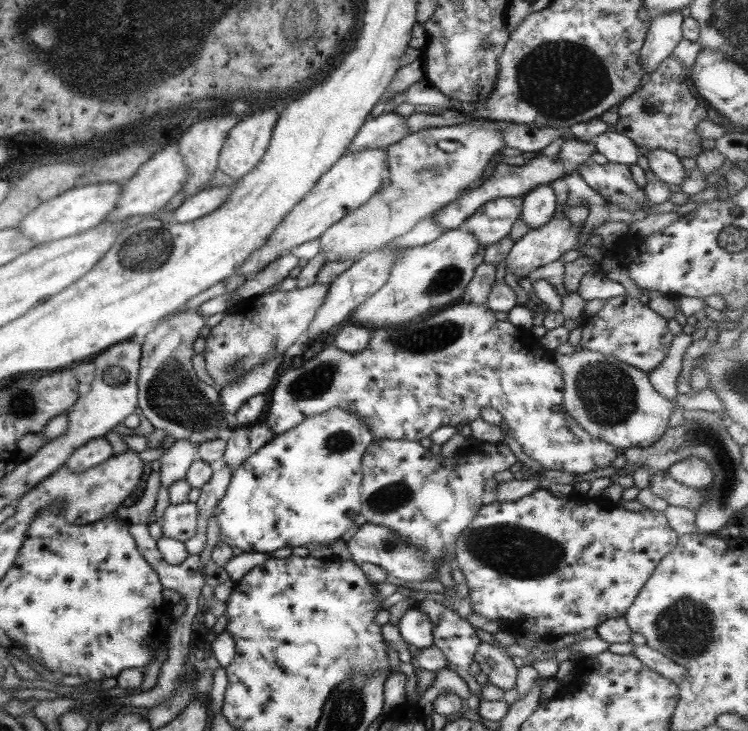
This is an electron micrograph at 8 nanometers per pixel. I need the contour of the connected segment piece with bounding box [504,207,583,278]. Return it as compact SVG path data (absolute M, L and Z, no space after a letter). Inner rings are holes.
M558 208L559 215L553 215L551 220L545 222L543 226L529 229L519 240L514 242L509 250L505 261L505 269L515 277L525 278L529 273L536 270L537 267L557 261L566 251L576 249L576 239L581 231L582 224L573 224L569 222L563 214L563 208Z

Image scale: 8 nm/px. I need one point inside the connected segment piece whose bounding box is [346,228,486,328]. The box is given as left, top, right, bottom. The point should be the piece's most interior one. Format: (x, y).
(427, 278)

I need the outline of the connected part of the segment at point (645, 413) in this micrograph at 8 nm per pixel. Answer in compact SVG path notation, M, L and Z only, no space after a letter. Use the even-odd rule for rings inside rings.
M577 348L570 354L561 355L552 353L555 367L561 369L563 375L562 408L568 415L593 438L605 441L613 448L639 447L645 448L653 444L668 427L668 418L675 409L684 411L708 410L722 412L723 404L717 391L713 387L698 391L689 391L688 394L678 394L674 400L667 400L651 386L648 374L629 367L617 361L613 355L601 354L599 351L590 351Z

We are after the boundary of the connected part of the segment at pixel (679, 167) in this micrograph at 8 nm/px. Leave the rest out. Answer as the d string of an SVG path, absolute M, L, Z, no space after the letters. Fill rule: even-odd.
M653 149L645 154L647 164L657 179L667 184L680 185L685 171L679 157L663 149Z

